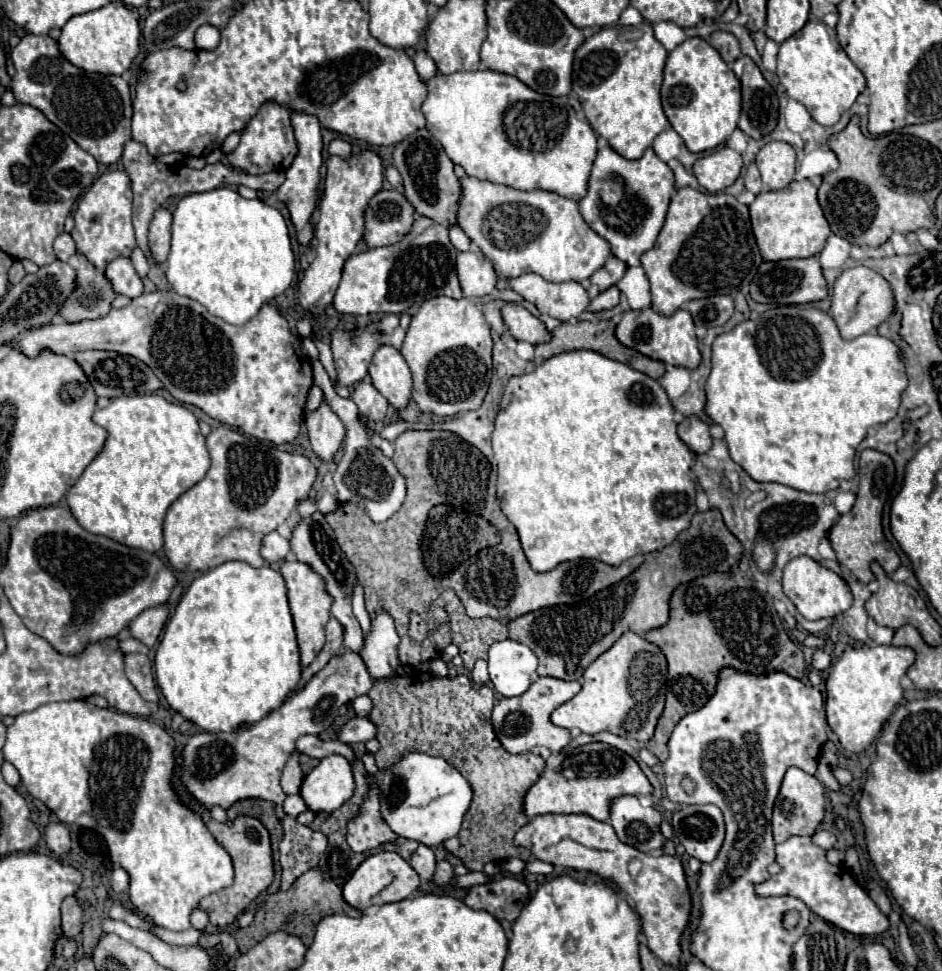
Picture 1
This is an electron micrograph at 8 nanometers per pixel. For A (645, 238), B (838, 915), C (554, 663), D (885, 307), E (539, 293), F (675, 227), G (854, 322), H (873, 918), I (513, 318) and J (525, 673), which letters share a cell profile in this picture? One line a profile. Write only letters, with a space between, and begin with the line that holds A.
A
B H
C
D G
E
F
I
J

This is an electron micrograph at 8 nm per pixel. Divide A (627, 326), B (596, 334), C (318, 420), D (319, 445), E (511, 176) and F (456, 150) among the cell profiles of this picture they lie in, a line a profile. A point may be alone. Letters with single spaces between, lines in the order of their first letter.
A
B
C D
E F

